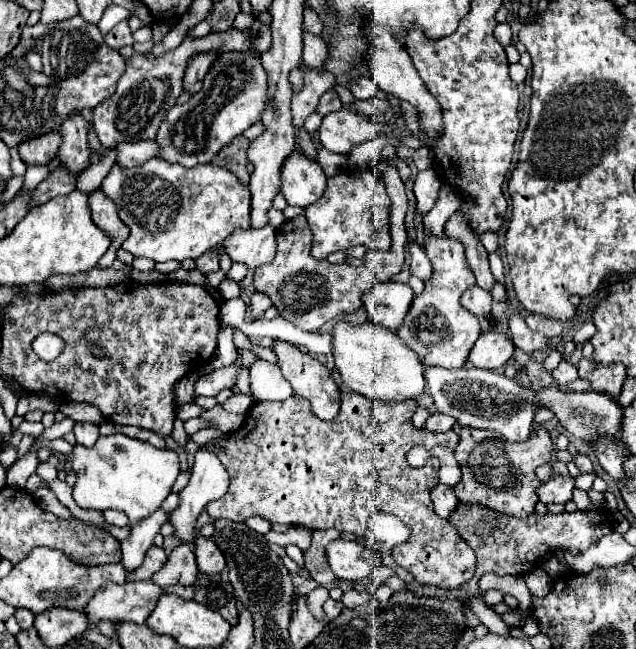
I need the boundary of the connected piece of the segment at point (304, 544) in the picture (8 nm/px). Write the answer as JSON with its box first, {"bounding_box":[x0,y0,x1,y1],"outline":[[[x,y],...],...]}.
{"bounding_box":[265,526,313,550],"outline":[[[291,526],[287,532],[283,534],[277,534],[277,532],[267,532],[265,534],[265,540],[269,544],[279,544],[279,546],[287,546],[287,544],[295,544],[299,546],[301,550],[307,550],[309,544],[311,544],[311,534],[313,530],[309,528],[303,528],[303,526]]]}

